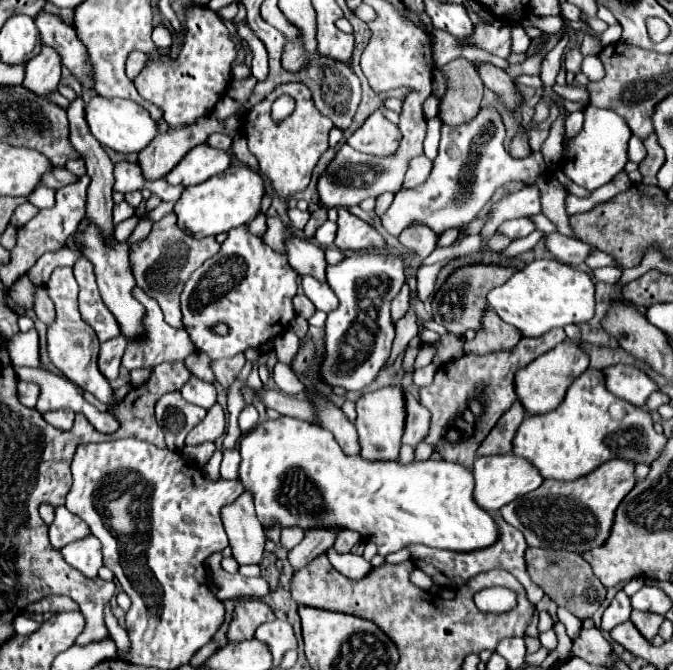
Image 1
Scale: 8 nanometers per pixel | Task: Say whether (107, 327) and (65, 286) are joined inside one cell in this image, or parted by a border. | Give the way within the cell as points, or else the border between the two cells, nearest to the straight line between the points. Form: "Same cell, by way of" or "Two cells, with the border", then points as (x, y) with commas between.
Two cells, with the border (72, 267), (74, 277), (79, 285), (78, 309), (80, 310), (81, 318), (95, 331), (100, 343)

